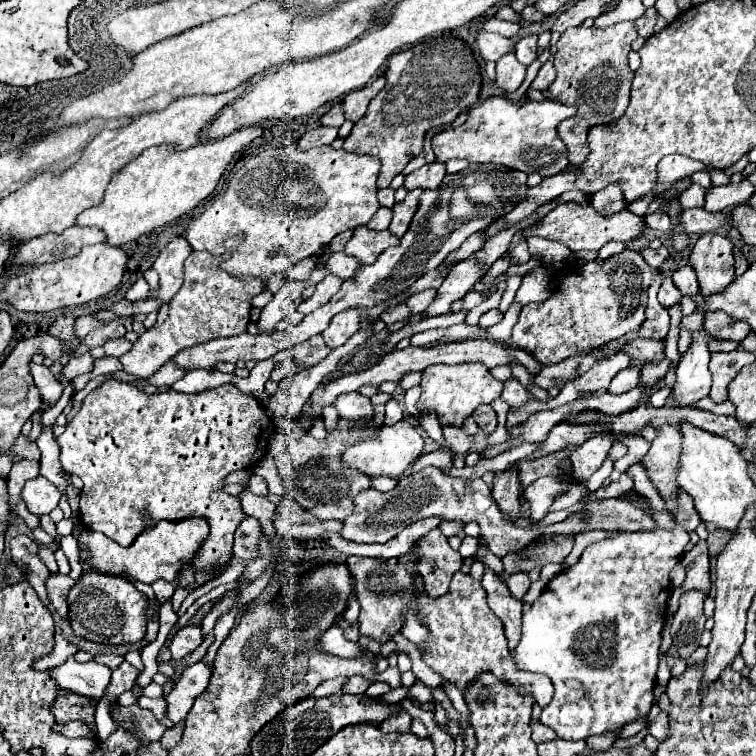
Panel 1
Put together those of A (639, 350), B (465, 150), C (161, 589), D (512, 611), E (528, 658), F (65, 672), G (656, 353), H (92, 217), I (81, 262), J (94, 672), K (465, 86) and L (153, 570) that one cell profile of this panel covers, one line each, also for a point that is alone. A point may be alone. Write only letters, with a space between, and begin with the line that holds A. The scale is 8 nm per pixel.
A G
B
C
D
E
F J
H
I
K
L

